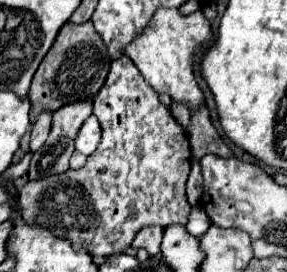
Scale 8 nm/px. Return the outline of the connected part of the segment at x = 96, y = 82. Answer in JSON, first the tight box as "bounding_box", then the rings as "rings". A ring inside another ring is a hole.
{"bounding_box":[29,20,111,122],"rings":[[[91,20],[85,24],[67,22],[59,30],[59,36],[55,38],[51,52],[47,52],[47,56],[43,58],[43,64],[39,64],[39,68],[33,76],[31,90],[29,90],[31,120],[35,122],[43,110],[53,112],[67,102],[95,96],[107,78],[109,64],[111,64],[111,60],[107,56],[107,46],[103,44],[101,36],[95,32]]]}

